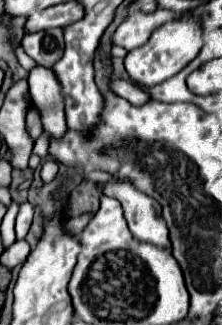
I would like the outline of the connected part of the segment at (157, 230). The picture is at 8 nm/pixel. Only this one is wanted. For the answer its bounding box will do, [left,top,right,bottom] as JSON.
[102,181,170,247]

